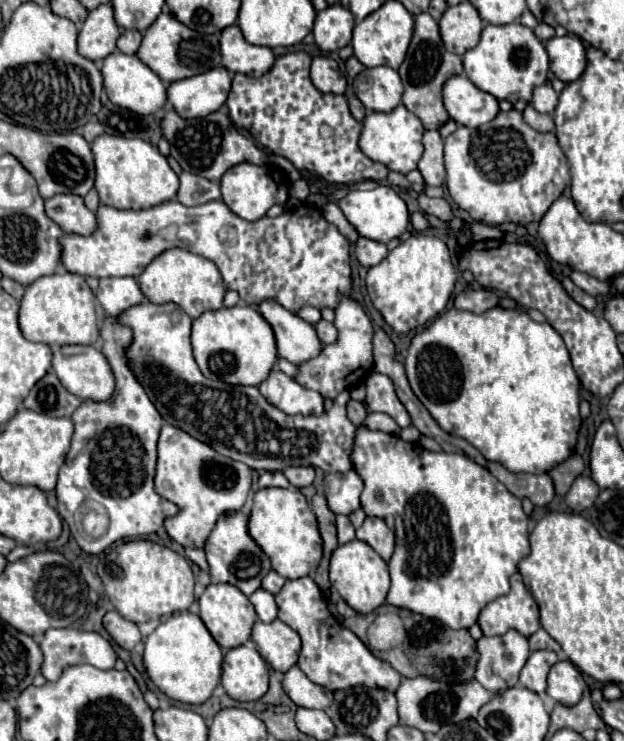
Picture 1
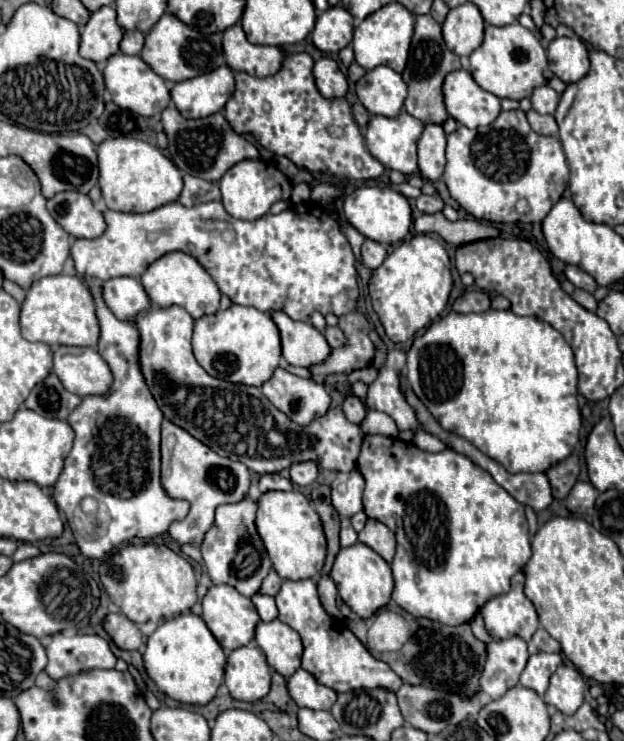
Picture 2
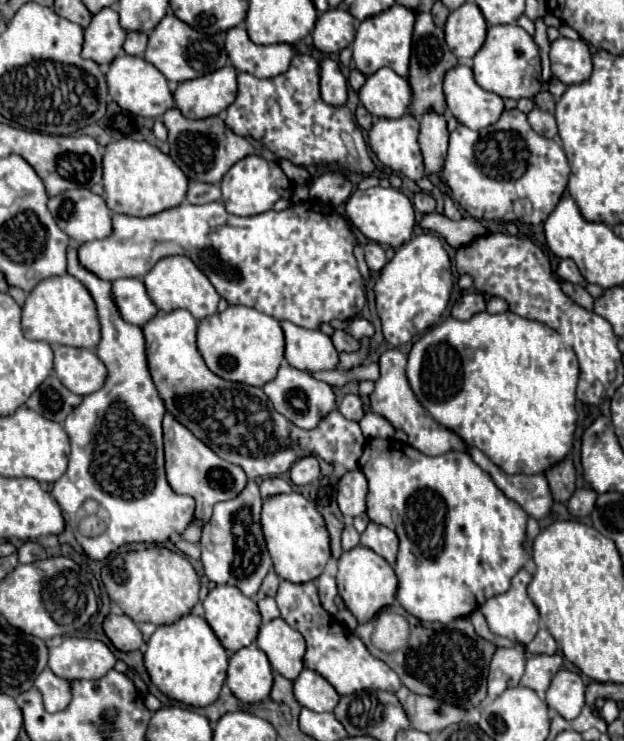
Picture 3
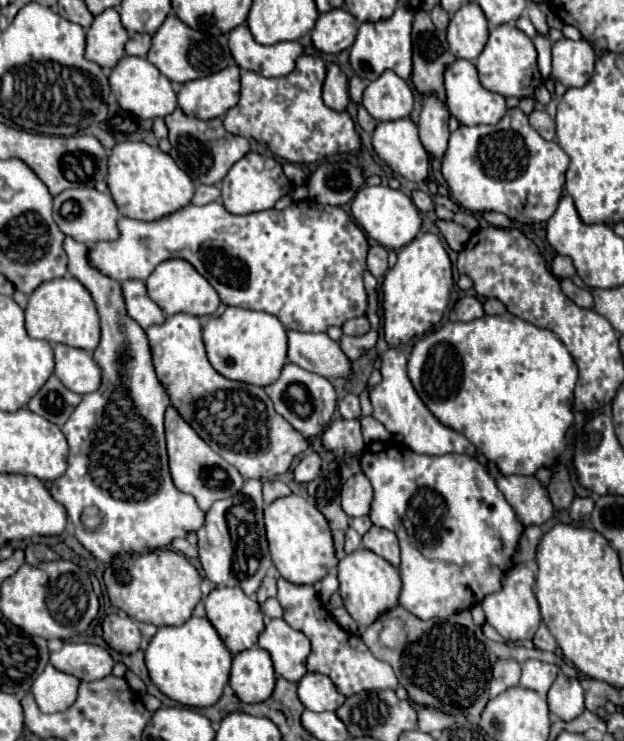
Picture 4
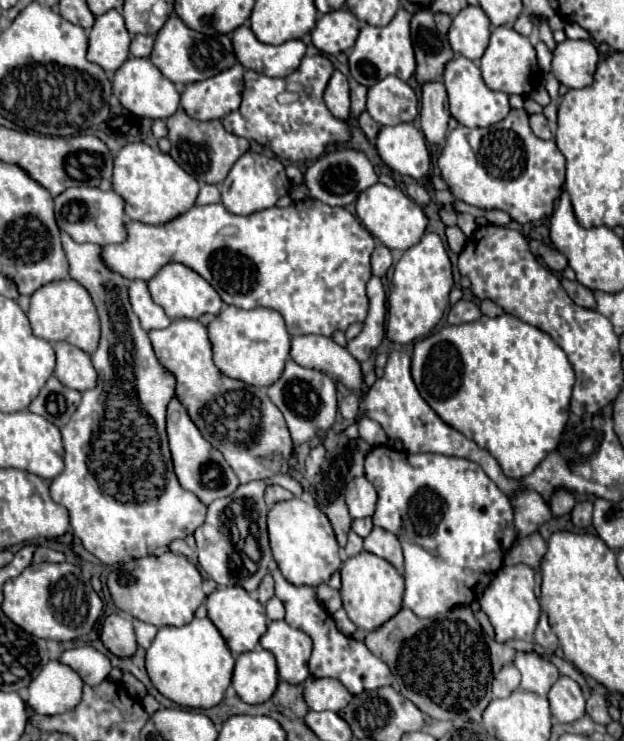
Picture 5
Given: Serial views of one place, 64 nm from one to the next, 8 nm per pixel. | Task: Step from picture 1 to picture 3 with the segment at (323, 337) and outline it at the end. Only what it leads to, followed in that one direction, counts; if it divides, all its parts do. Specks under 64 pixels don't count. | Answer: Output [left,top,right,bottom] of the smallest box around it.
[332,330,358,352]

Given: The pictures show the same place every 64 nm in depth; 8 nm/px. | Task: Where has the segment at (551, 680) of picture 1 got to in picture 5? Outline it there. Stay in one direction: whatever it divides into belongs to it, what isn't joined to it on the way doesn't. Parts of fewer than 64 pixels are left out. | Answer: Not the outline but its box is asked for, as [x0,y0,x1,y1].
[548,676,586,722]

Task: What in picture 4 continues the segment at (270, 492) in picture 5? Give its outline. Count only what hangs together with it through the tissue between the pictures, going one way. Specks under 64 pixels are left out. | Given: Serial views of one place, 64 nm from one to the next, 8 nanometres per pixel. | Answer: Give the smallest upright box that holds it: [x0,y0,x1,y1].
[262,480,290,504]

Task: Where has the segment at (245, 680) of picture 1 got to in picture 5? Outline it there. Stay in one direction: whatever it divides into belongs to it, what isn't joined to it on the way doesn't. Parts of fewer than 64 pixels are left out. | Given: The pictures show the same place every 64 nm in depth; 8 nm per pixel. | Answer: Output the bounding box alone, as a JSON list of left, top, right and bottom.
[232,648,278,704]

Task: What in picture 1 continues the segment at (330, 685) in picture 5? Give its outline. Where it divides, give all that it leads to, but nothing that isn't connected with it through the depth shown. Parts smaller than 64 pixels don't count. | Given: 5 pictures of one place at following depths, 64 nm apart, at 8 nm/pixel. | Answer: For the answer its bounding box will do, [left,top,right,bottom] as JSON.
[282,666,332,710]

